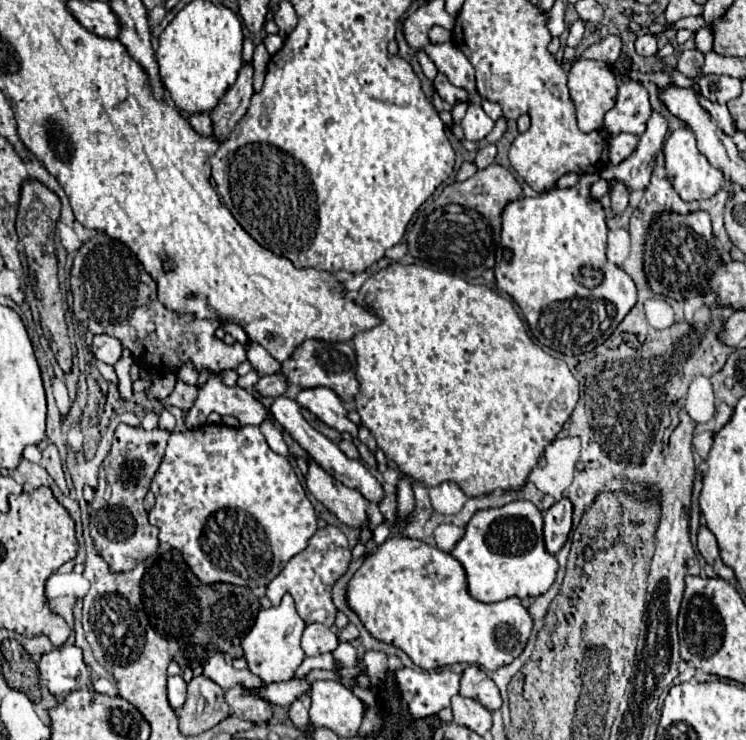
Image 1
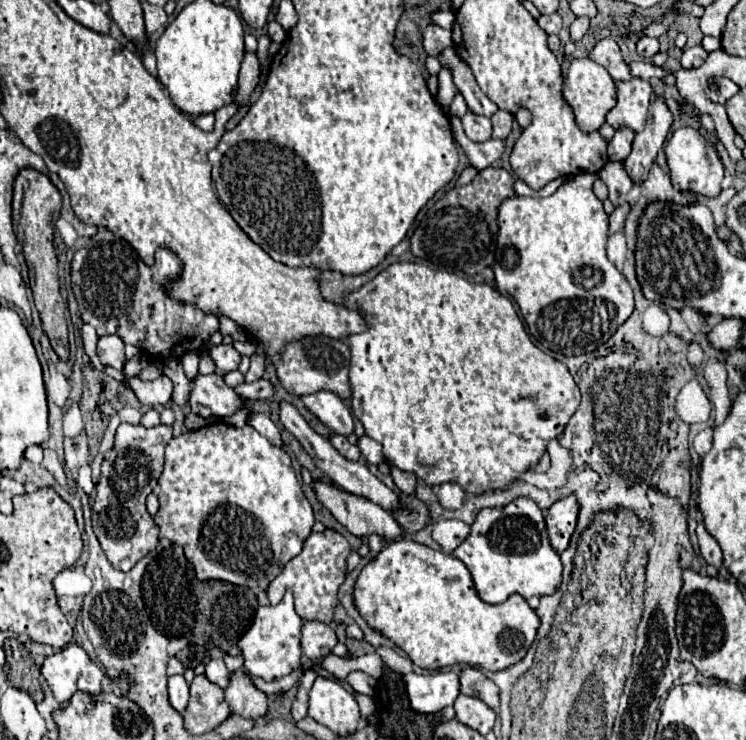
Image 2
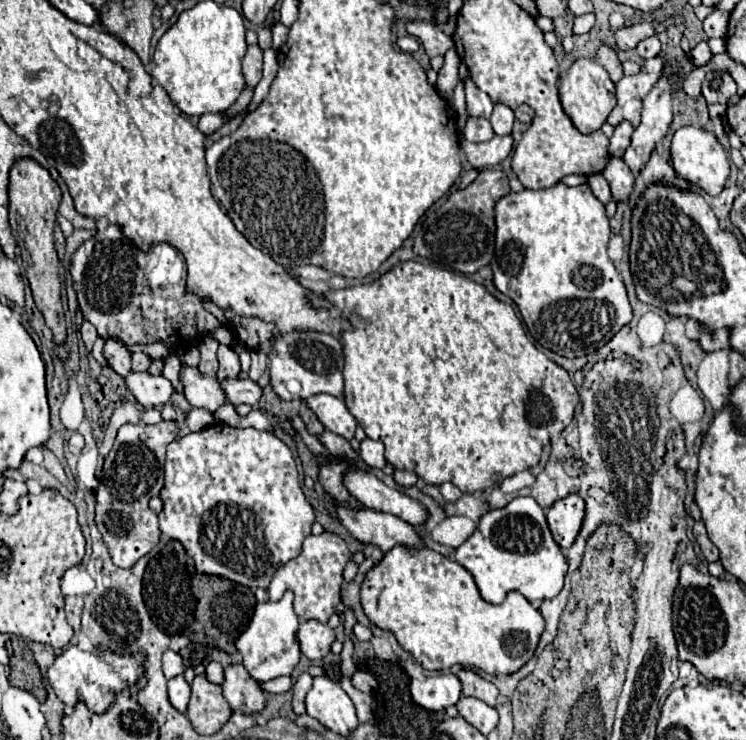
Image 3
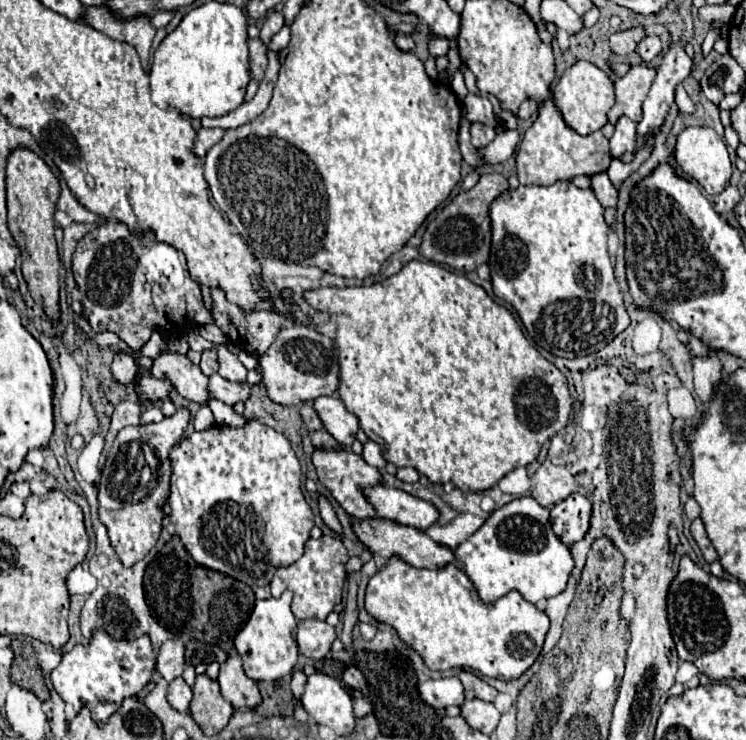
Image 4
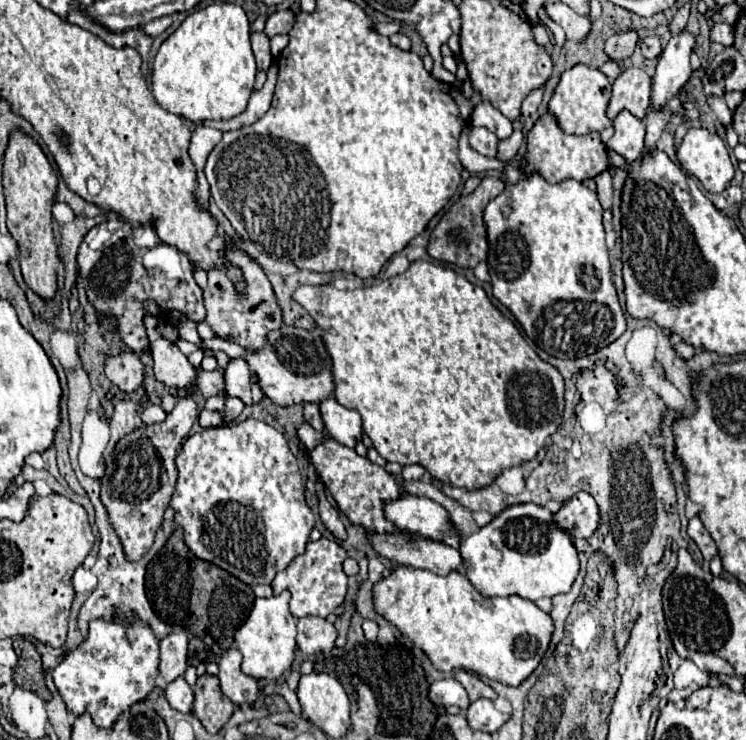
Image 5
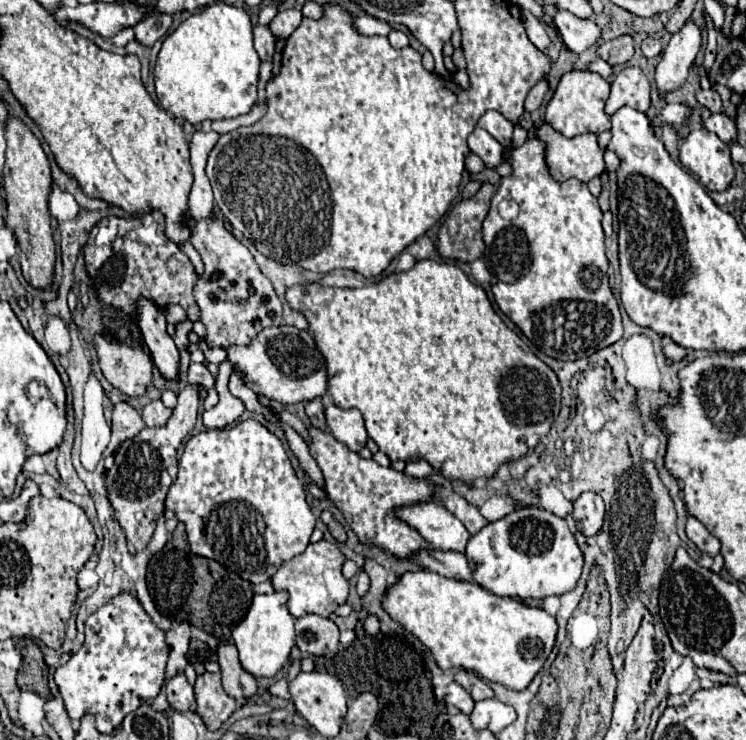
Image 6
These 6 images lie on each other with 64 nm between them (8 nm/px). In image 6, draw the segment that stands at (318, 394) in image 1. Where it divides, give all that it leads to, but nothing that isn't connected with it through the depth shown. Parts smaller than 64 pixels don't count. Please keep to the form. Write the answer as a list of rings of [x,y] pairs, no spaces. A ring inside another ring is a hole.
[[[324,400],[324,414],[326,414],[326,426],[336,440],[346,444],[354,452],[366,446],[368,434],[364,428],[364,418],[356,408],[344,410],[332,404],[330,400]]]

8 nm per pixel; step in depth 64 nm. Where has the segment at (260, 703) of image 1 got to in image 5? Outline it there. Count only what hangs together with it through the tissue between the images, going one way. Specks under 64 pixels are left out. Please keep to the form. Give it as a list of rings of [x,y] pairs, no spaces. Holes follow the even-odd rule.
[[[232,646],[220,660],[220,688],[226,698],[230,698],[236,706],[252,704],[258,698],[258,686],[252,676],[242,674],[240,670],[242,654]]]

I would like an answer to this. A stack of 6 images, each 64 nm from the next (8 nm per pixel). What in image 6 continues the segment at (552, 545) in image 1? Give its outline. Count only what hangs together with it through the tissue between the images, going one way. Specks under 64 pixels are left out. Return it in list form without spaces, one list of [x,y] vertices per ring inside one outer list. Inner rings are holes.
[[[584,492],[574,500],[570,516],[584,536],[596,536],[604,522],[604,502],[594,492]]]

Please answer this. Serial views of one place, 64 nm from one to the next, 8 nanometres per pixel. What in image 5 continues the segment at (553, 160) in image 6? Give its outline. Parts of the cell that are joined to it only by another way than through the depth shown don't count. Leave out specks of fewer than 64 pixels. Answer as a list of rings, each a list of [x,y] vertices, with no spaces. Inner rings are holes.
[[[548,111],[536,121],[527,135],[524,159],[526,160],[524,176],[540,174],[550,184],[562,182],[566,178],[574,178],[574,180],[594,178],[600,172],[608,170],[608,166],[610,166],[606,144],[602,142],[598,132],[591,132],[585,136],[580,136],[580,138],[578,135],[566,134]],[[548,168],[554,168],[554,170],[548,170]]]

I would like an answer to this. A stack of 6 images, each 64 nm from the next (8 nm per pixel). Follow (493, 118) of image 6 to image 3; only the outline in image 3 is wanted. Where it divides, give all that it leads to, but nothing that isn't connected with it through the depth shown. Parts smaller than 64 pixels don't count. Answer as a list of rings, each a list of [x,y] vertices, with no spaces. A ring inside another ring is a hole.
[[[468,76],[468,78],[462,78],[462,84],[464,84],[464,92],[466,92],[466,106],[468,106],[468,114],[470,116],[482,116],[482,118],[490,118],[492,114],[492,100],[488,94],[484,94],[476,84],[474,80]]]

